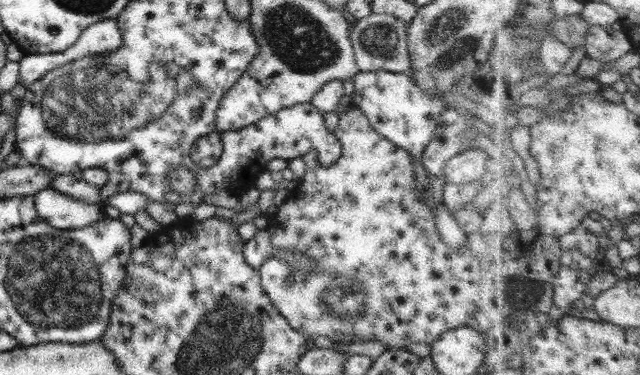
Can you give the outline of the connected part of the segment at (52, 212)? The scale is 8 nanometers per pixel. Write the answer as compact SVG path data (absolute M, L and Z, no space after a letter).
M50 187L34 194L34 209L47 226L57 230L80 229L105 216L102 204L71 199Z

